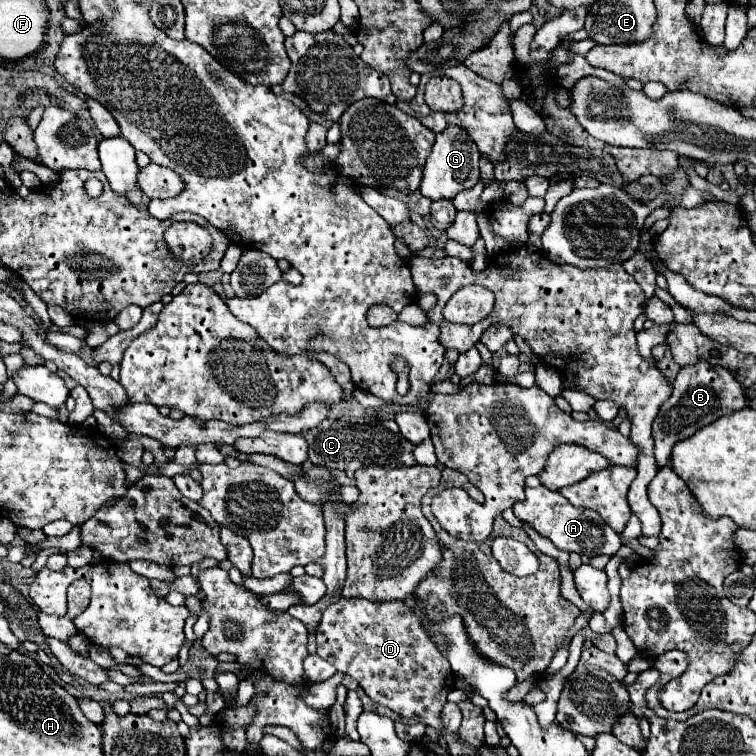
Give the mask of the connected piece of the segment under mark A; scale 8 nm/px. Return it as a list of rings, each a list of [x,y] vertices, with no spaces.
[[[545,486],[527,488],[525,494],[527,494],[525,502],[517,502],[513,506],[515,516],[521,522],[535,528],[541,536],[549,538],[559,550],[577,552],[577,554],[585,554],[585,556],[599,556],[599,554],[613,556],[621,548],[619,534],[613,532],[609,526],[605,526],[601,522],[601,518],[597,516],[597,512],[585,510],[585,508],[575,508],[559,492],[551,492]]]

